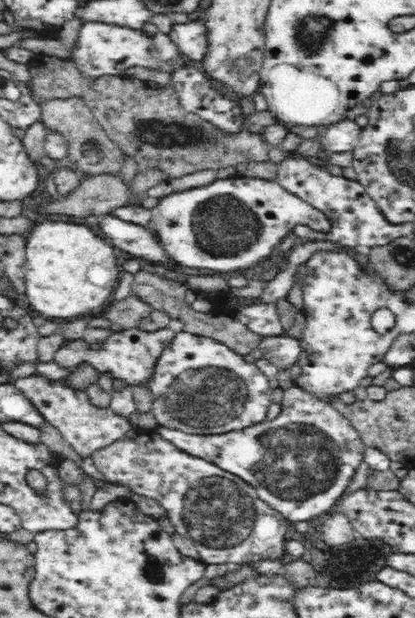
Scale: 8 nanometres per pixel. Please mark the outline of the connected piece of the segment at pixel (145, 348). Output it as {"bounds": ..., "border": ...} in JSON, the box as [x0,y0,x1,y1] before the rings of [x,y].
{"bounds":[55,326,177,384],"border":[[[169,326],[156,332],[145,332],[137,327],[122,332],[113,331],[112,335],[101,345],[90,346],[84,340],[80,340],[80,342],[70,342],[68,346],[61,346],[56,352],[55,362],[71,370],[81,363],[89,362],[101,373],[110,373],[112,378],[120,378],[127,384],[145,384],[148,376],[152,374],[156,359],[176,336],[177,333]]]}

